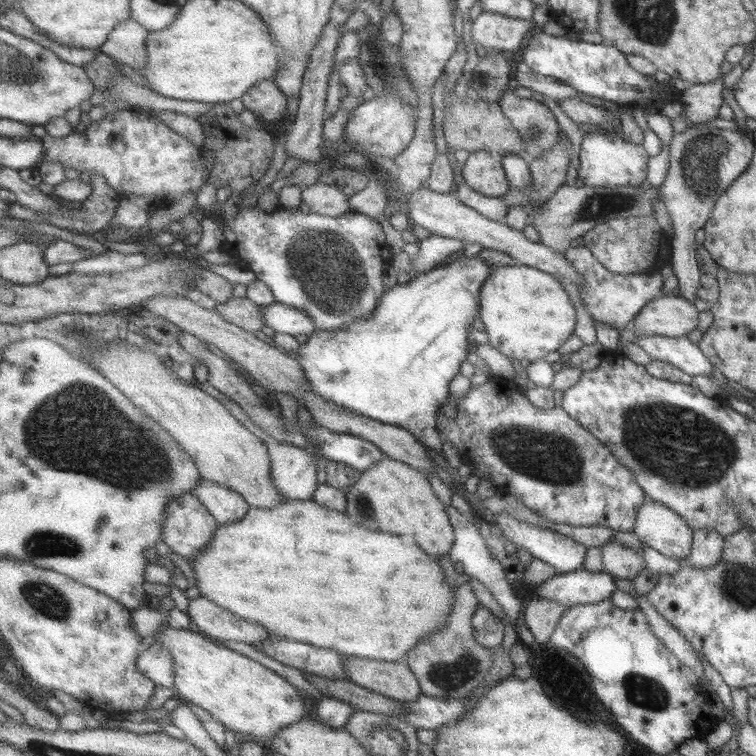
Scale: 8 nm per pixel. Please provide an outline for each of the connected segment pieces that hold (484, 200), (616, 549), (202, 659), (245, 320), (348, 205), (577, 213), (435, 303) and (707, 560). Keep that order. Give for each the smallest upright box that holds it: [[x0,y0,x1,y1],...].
[[457,181,508,219],[602,540,647,581],[154,628,309,738],[217,296,266,331],[303,180,354,218],[532,184,660,254],[299,256,491,454],[679,528,725,568]]

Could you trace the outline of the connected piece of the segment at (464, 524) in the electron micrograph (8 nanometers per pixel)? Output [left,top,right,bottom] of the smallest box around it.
[446,505,524,629]

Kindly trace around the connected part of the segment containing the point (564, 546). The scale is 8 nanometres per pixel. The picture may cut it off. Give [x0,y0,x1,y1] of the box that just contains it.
[494,513,587,573]

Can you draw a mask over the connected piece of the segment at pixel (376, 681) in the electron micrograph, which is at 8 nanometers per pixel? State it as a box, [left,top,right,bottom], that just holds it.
[345,656,424,701]

